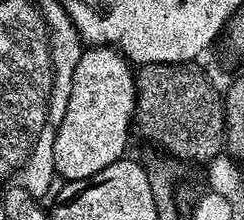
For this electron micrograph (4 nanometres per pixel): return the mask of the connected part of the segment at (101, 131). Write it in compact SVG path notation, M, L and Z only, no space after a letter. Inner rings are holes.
M87 45L72 72L72 92L68 92L68 108L56 132L54 172L66 182L96 176L108 164L127 153L126 141L132 138L136 84L135 67L121 50L112 46Z

